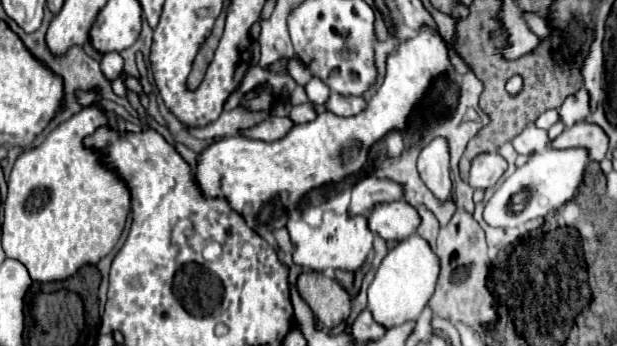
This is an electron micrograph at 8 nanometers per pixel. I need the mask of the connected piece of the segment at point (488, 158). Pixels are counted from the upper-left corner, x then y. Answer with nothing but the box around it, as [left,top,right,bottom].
[469,152,507,190]

